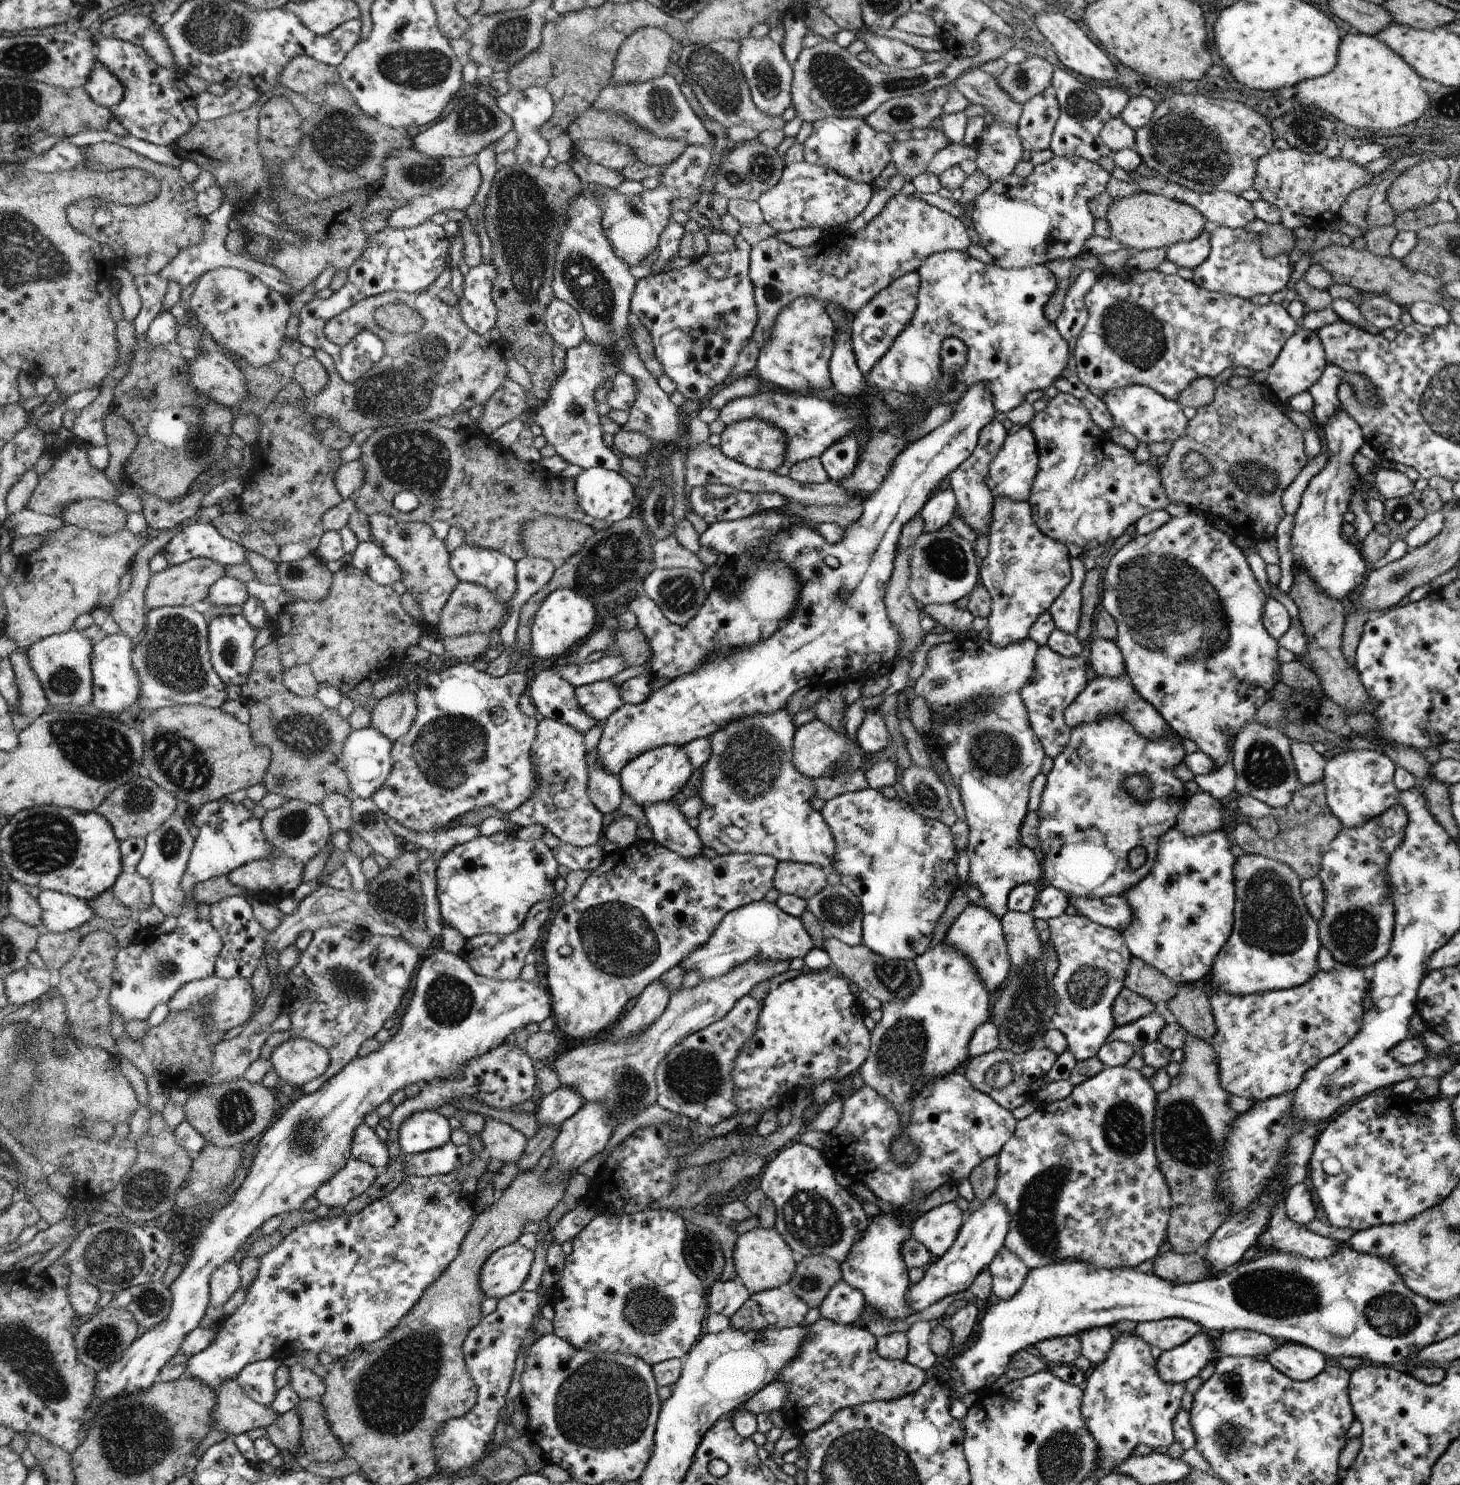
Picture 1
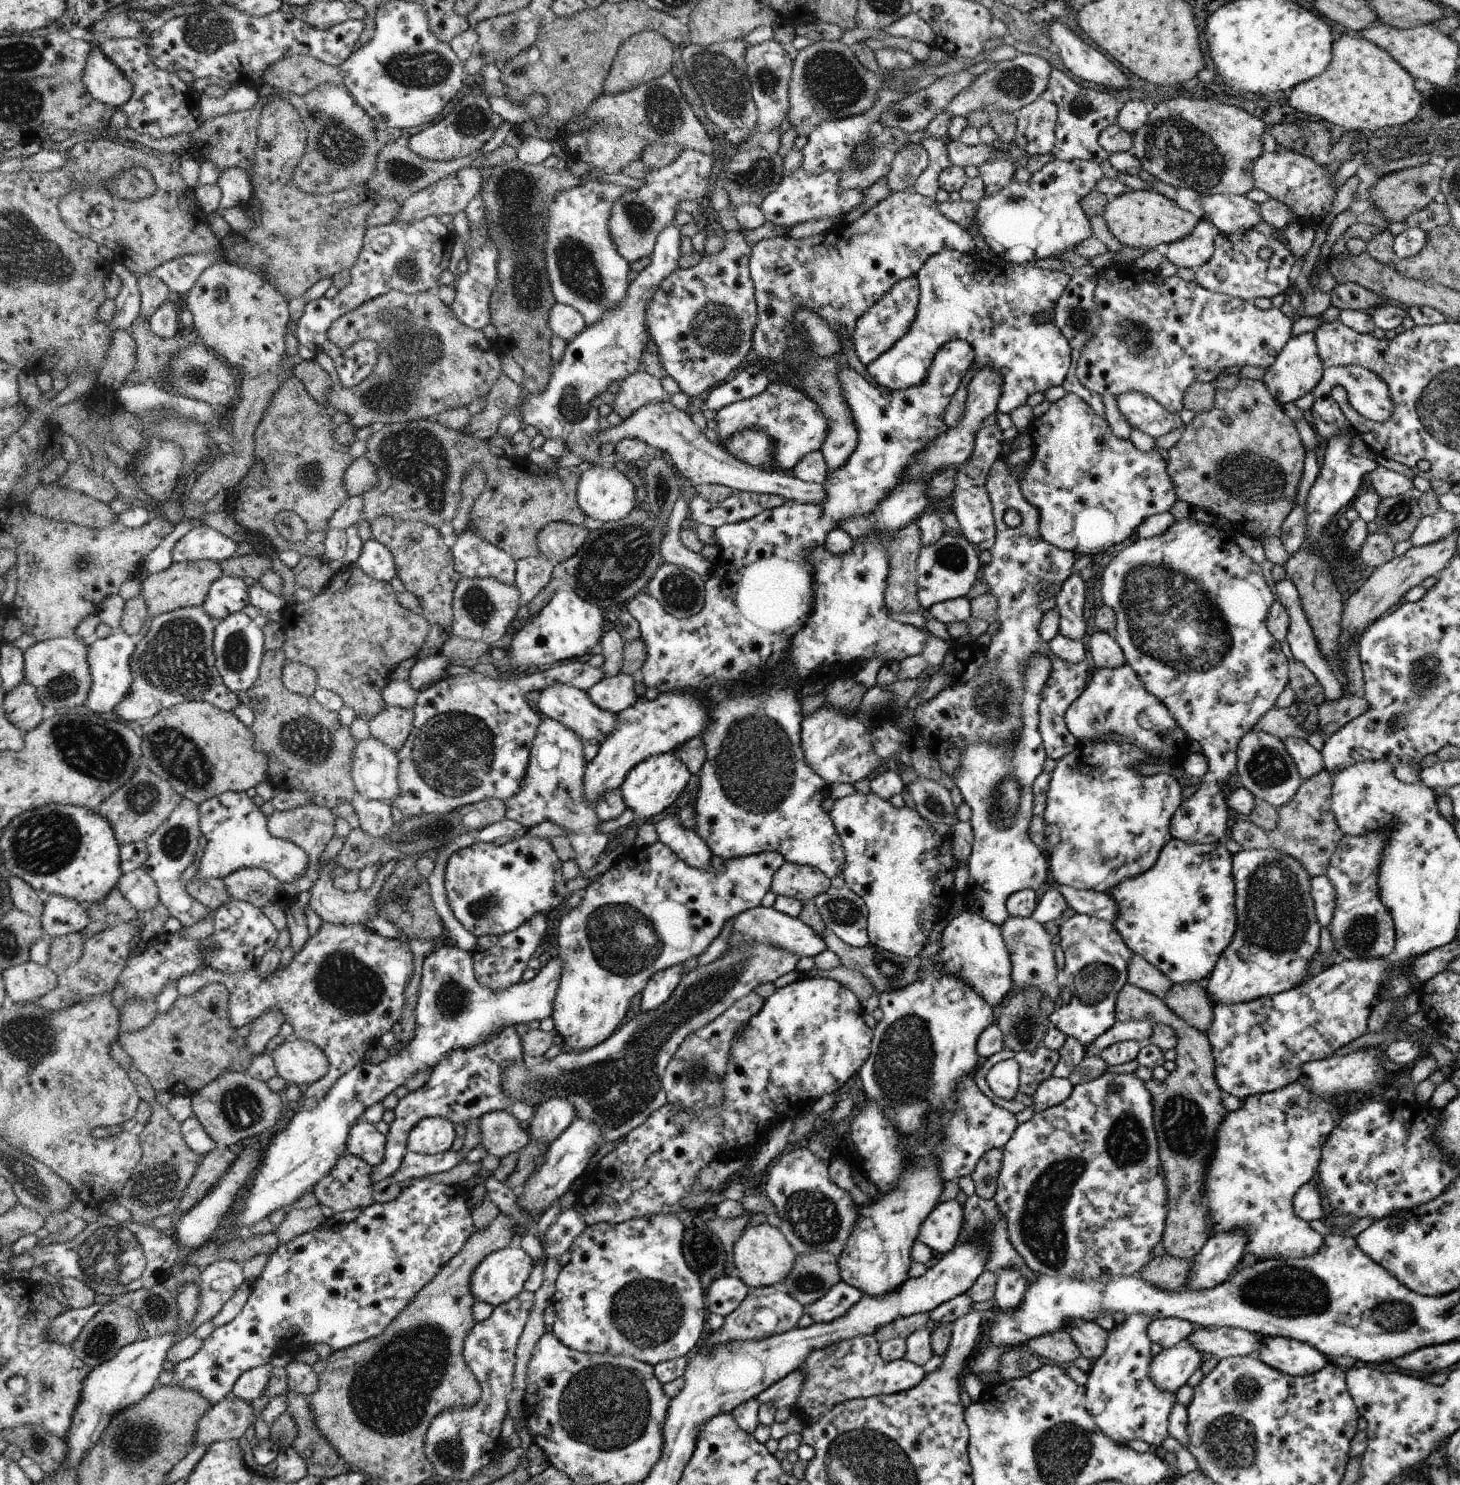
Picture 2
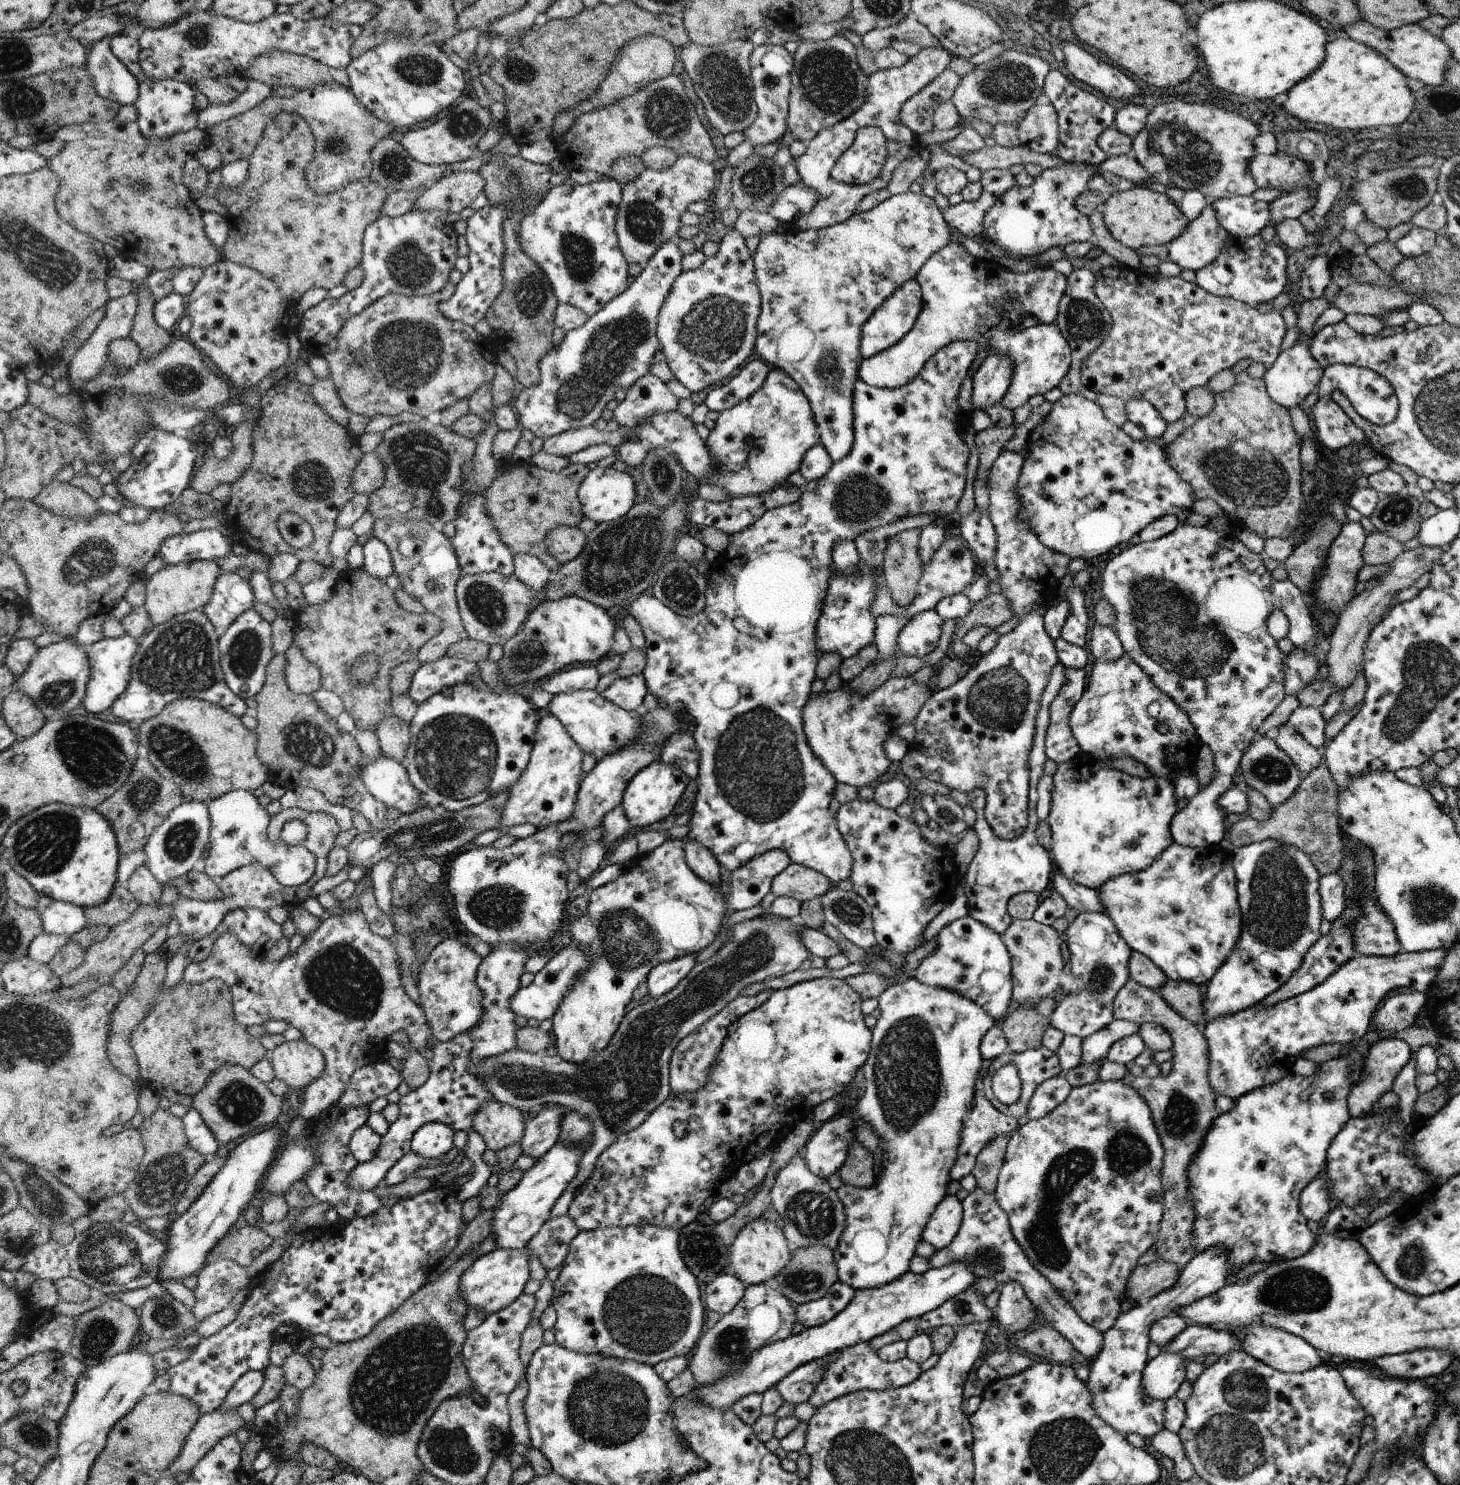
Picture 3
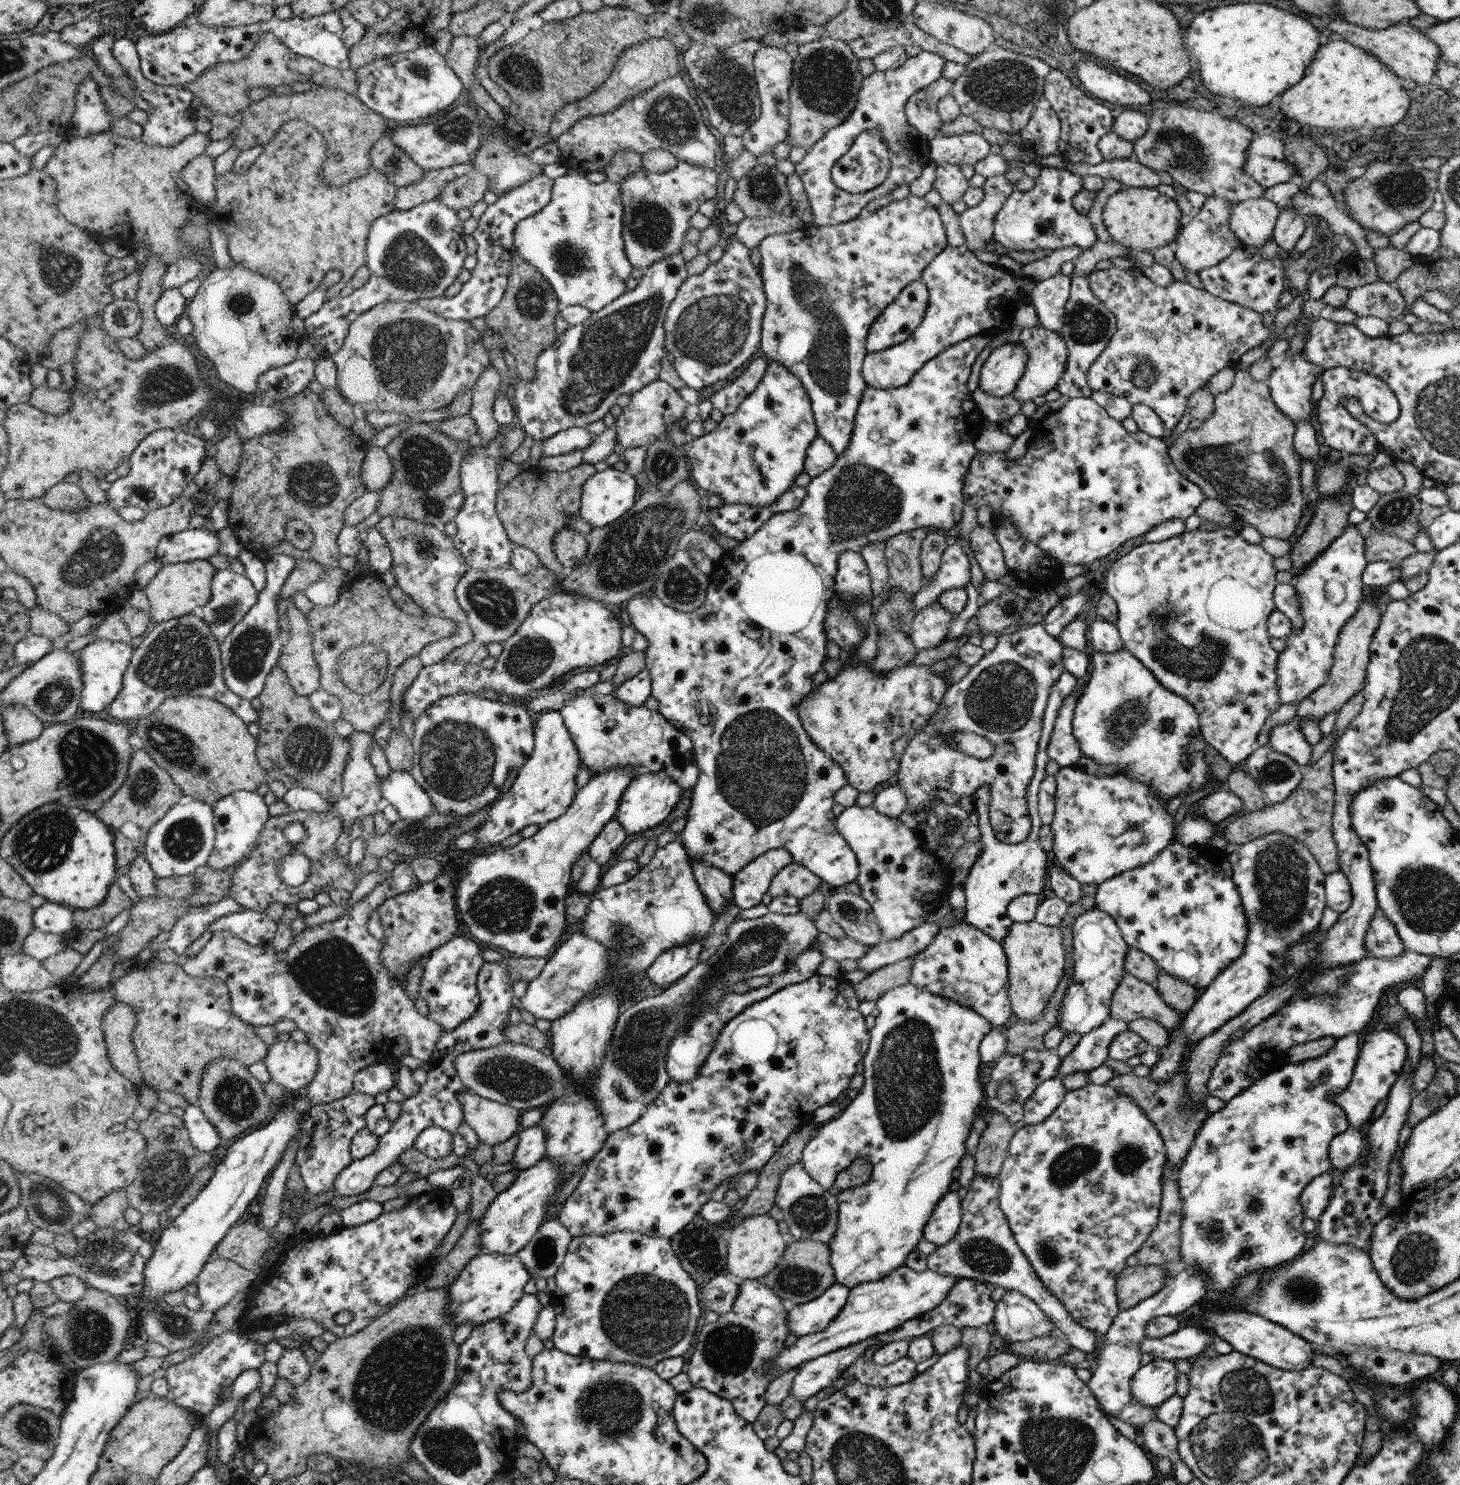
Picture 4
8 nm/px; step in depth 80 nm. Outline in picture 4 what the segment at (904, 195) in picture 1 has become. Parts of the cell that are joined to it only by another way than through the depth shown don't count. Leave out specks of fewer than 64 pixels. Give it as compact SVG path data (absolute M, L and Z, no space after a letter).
M910 194L904 200L892 201L874 213L863 213L851 221L768 235L758 245L768 297L760 346L768 358L783 364L803 381L811 397L818 436L832 445L837 456L846 451L851 442L855 416L863 392L868 390L862 370L871 326L904 288L922 278L932 259L942 254L948 246L944 231L937 209L928 204L925 197Z

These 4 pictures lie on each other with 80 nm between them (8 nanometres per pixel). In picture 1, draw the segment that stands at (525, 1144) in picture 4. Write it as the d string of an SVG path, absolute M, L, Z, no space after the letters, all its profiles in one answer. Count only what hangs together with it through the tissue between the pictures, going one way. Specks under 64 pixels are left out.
M569 1086L557 1088L542 1099L538 1111L535 1111L539 1128L562 1128L562 1124L583 1107L583 1102L579 1093Z

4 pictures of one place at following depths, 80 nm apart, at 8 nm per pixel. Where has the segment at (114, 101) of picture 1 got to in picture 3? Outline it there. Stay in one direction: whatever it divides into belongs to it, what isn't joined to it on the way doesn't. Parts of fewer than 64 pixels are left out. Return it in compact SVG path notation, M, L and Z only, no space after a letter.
M113 37L90 47L89 71L95 76L102 96L125 104L135 104L139 95L137 78L124 66L113 49Z

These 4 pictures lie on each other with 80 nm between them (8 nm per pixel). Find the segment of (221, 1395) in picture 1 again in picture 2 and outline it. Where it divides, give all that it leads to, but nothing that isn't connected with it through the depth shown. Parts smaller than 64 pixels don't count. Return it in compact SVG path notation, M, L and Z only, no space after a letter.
M229 1394L226 1399L210 1407L197 1422L197 1431L191 1449L198 1444L211 1445L215 1442L239 1439L248 1430L248 1426L254 1424L255 1421L256 1417L251 1404Z

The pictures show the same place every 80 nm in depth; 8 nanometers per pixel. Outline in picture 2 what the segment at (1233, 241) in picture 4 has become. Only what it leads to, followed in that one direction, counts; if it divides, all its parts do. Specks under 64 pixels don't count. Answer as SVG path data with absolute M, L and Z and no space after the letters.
M1202 218L1194 230L1183 239L1171 242L1164 248L1167 260L1179 267L1197 269L1206 264L1215 249L1217 226L1210 219Z

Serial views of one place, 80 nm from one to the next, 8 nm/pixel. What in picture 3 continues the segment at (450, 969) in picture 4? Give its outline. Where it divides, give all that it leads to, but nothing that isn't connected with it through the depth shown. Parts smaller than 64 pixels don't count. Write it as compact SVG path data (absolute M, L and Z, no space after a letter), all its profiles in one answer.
M455 937L444 938L435 947L429 948L429 953L421 966L417 988L420 1006L432 1029L433 1037L429 1041L432 1049L435 1044L470 1030L482 1019L483 991L479 988L478 976L485 956Z

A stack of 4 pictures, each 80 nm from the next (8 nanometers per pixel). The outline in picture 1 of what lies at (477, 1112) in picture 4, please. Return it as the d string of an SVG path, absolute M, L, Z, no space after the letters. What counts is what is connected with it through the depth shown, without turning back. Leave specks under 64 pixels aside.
M486 1119L480 1136L485 1147L487 1157L502 1160L504 1163L512 1161L517 1164L521 1154L525 1151L525 1146L528 1143L527 1136L524 1136L524 1134L518 1132L515 1128L512 1128L510 1124L498 1119Z

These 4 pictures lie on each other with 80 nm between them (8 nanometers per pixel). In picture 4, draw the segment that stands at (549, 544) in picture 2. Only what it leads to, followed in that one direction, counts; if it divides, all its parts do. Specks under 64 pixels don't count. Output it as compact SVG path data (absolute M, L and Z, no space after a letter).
M566 526L554 537L553 549L565 571L577 568L589 551L588 537Z

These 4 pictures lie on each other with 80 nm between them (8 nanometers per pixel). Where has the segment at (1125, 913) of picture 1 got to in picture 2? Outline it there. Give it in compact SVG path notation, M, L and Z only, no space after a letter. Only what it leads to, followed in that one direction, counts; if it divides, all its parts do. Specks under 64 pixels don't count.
M1060 883L1055 884L1055 887L1059 889L1060 894L1065 898L1067 905L1077 913L1093 916L1113 924L1117 907L1108 894L1077 889Z

